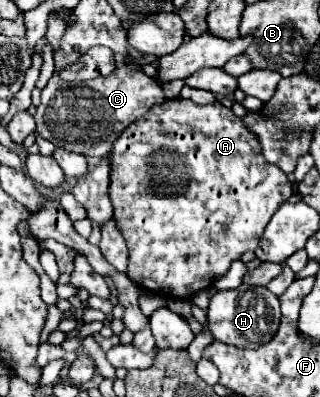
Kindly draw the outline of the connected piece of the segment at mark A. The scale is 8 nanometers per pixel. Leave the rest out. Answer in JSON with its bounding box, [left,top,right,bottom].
[108,98,292,300]

